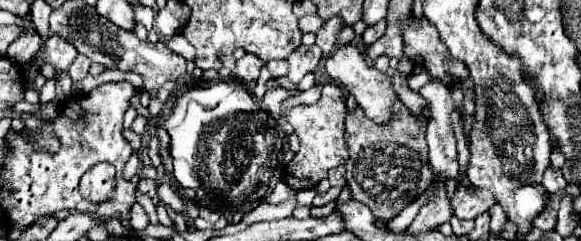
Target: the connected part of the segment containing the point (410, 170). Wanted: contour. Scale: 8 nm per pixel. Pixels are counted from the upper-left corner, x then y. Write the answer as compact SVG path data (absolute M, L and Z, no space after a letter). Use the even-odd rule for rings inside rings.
M398 100L398 116L394 116L390 124L374 124L374 120L370 120L358 106L352 112L346 112L344 124L346 124L346 144L350 150L350 158L344 164L346 166L344 176L352 190L352 198L366 204L378 220L390 220L398 216L400 210L406 208L410 202L414 202L434 180L434 172L430 172L430 164L428 164L428 146L426 146L428 116L426 114L414 116L408 110L408 106L402 104L402 100ZM402 150L406 150L406 154L398 156L398 152Z

